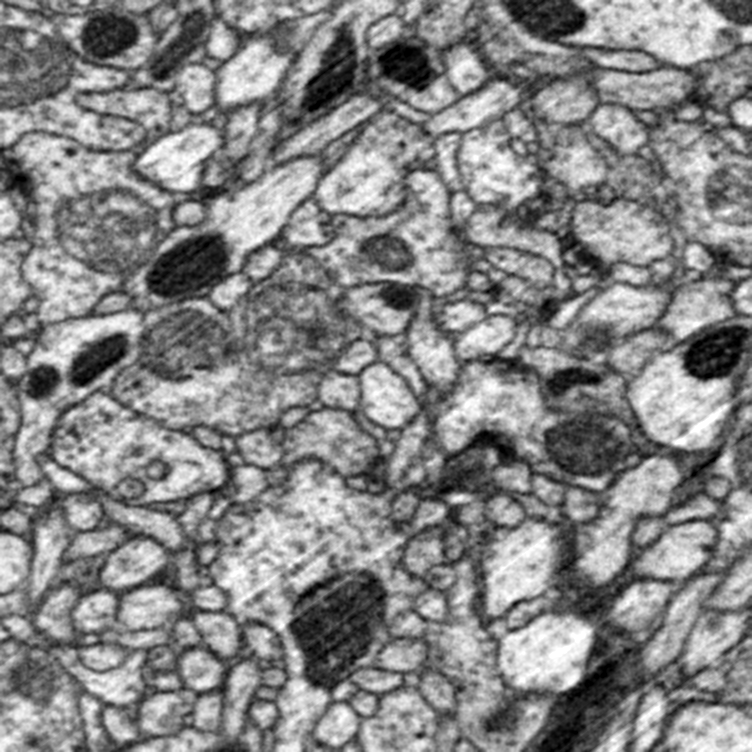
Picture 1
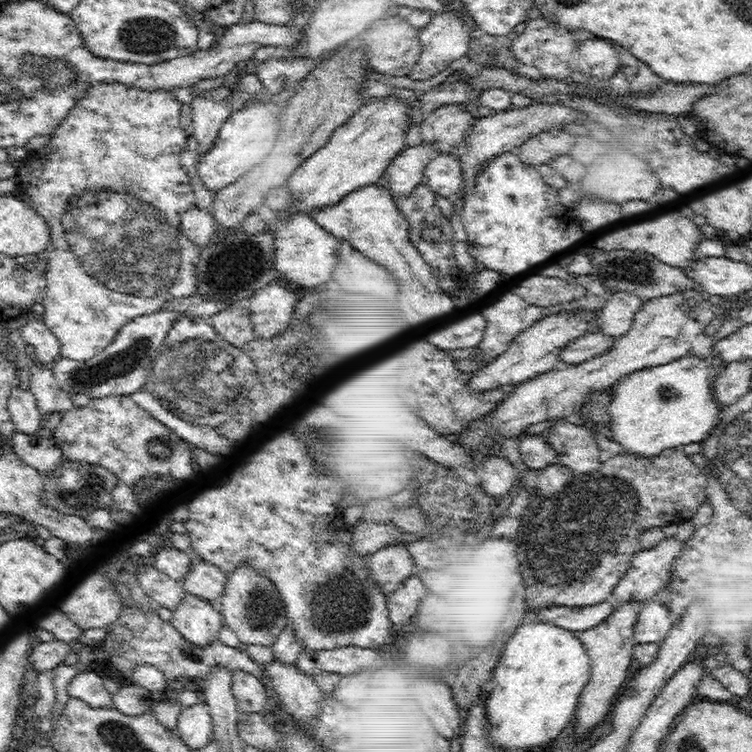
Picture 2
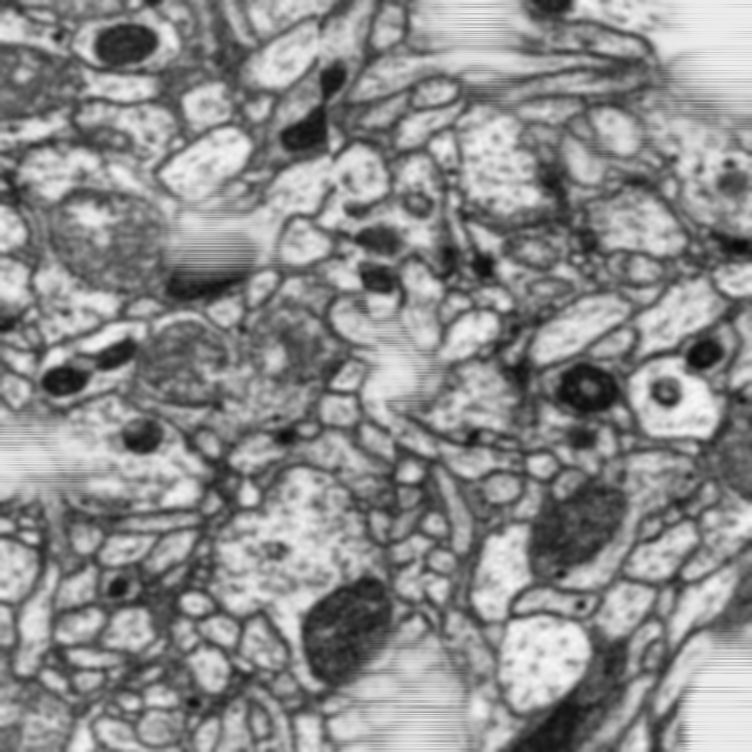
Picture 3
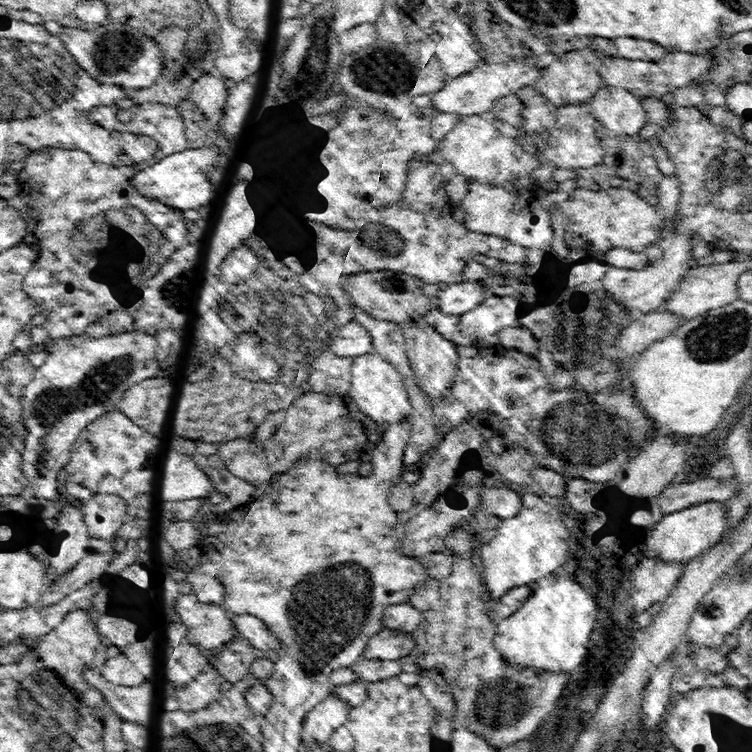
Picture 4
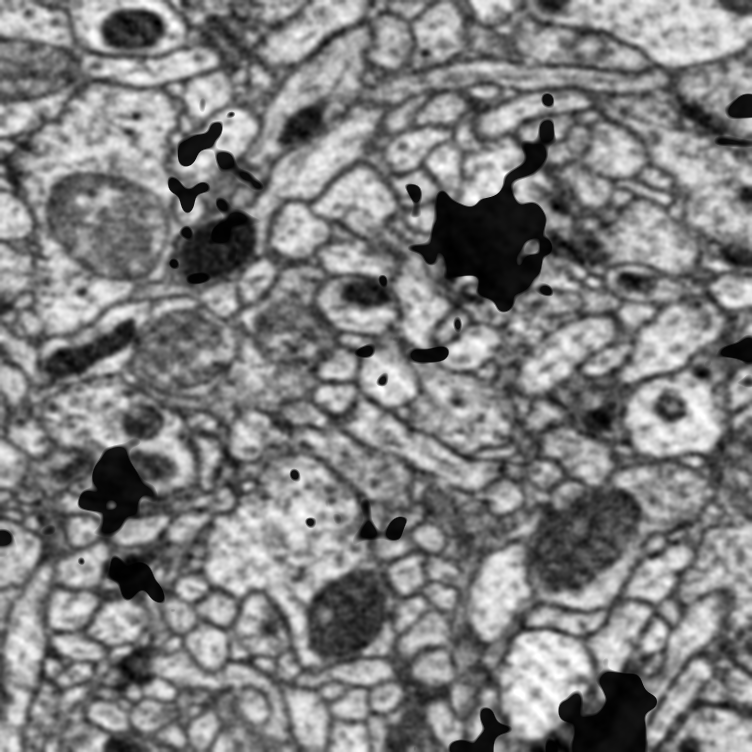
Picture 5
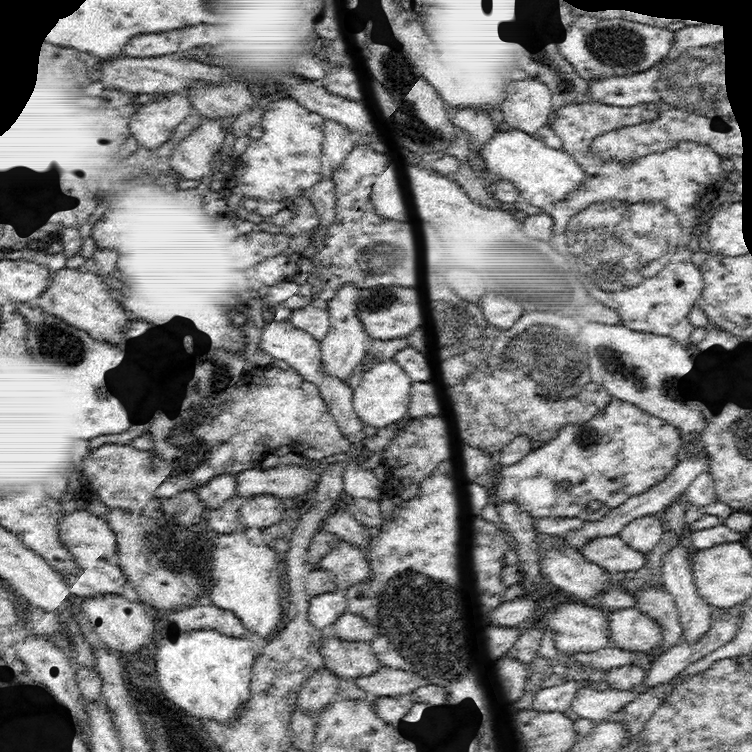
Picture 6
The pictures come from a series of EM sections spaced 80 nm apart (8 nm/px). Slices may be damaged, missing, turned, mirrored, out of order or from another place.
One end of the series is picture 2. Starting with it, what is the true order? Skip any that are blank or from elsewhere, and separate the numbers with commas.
2, 5, 3, 6, 1, 4

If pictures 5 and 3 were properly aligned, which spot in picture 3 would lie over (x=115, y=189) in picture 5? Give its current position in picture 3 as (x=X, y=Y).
(x=117, y=202)

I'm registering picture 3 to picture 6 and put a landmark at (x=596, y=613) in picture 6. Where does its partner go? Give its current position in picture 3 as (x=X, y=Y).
(x=125, y=609)

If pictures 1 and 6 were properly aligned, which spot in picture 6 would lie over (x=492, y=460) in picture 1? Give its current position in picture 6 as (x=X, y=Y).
(x=277, y=464)

